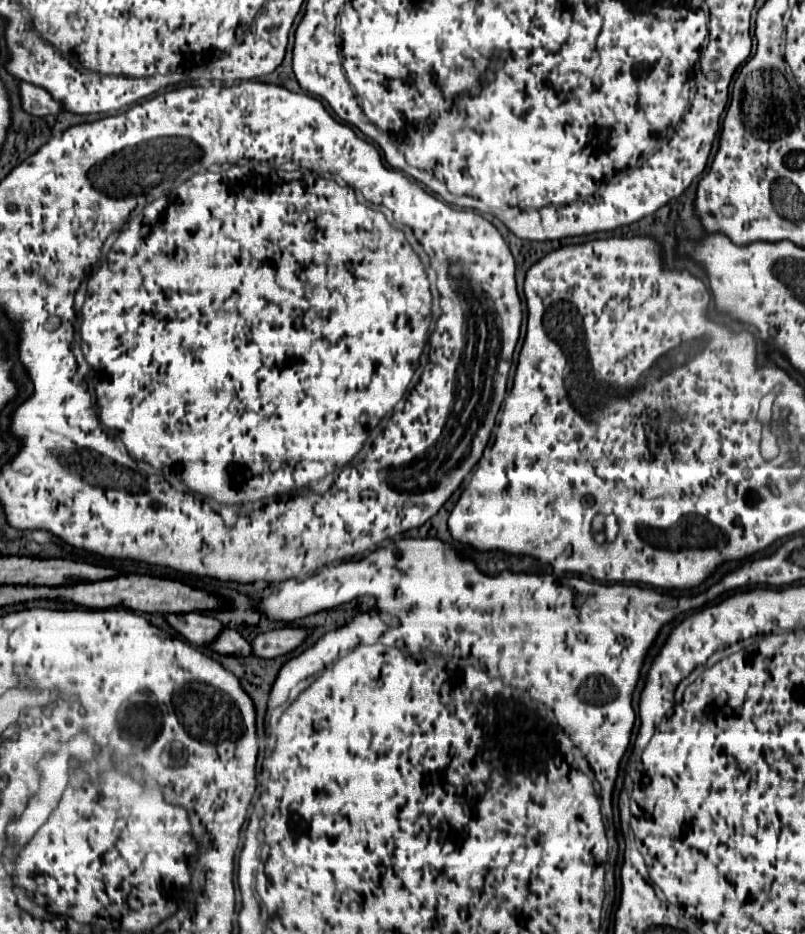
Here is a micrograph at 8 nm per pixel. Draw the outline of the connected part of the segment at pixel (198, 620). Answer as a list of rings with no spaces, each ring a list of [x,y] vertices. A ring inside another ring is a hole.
[[[201,612],[165,614],[163,618],[181,638],[185,638],[193,646],[205,646],[223,628],[219,620],[215,620],[207,614],[201,614]]]

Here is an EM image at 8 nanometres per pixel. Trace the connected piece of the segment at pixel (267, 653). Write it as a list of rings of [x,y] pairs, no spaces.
[[[281,628],[259,634],[255,640],[251,640],[253,656],[277,658],[281,654],[287,654],[305,640],[305,634],[307,634],[305,630],[297,630],[297,628]]]

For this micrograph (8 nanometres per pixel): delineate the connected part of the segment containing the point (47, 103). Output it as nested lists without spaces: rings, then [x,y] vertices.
[[[27,82],[21,84],[21,104],[23,104],[23,110],[33,116],[49,116],[49,114],[63,112],[61,102],[51,98],[47,90]]]

